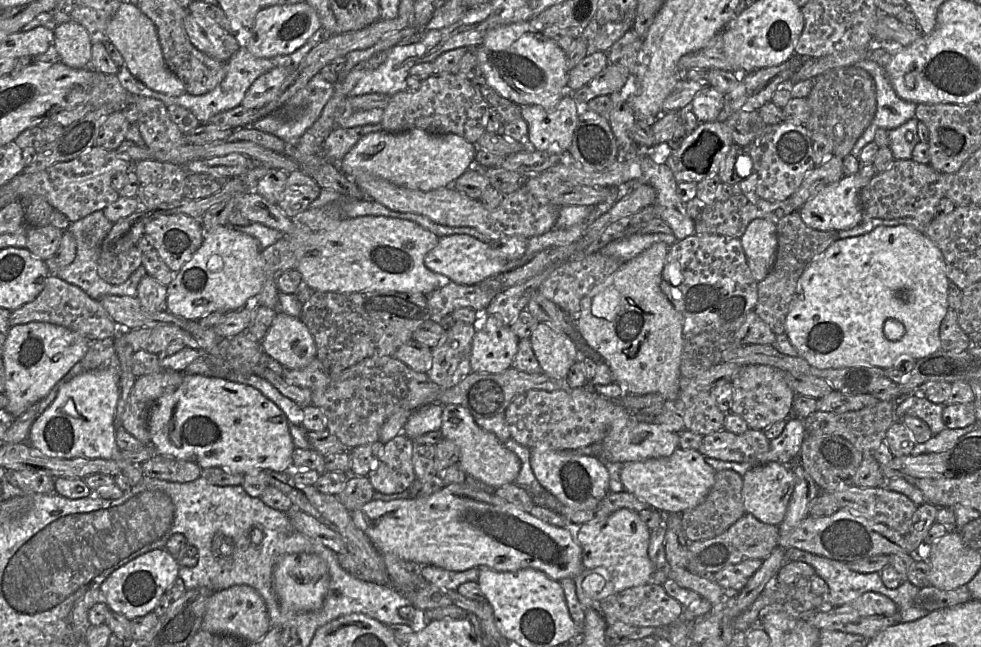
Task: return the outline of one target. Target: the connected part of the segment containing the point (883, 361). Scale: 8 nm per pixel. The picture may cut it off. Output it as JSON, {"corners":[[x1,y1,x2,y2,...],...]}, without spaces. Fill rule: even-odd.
{"corners":[[907,225,878,226,867,234,841,238,835,241,823,254,811,262,798,281,794,298,791,301,791,308,786,317,785,333,797,350,798,355,804,358,812,366,820,369,841,369,859,366,873,366,887,369,899,364,902,360,918,360,942,349,940,326,949,308,949,282,950,281,946,275,946,264,943,254,925,233,919,232],[902,291,906,292,906,297,904,299,901,298],[888,319,897,320,904,325,905,333,899,340,891,341,886,338,884,334,884,324]]}

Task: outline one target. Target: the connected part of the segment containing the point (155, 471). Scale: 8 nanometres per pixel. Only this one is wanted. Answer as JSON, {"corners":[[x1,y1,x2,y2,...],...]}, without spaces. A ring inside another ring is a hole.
{"corners":[[155,454,141,464,144,477,178,483,188,483,201,477,202,469,193,461,180,461]]}

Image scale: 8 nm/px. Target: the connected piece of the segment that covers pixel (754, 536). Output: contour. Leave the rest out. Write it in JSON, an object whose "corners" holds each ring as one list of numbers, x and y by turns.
{"corners":[[745,513,724,533,708,540,689,543,688,570,699,575,712,576,723,568,747,559,766,559,778,545,779,528,759,521]]}

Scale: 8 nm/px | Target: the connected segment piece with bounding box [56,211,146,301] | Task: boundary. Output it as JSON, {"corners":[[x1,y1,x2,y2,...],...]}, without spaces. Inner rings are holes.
{"corners":[[96,211,94,213,89,214,83,219,71,222,68,230,74,236,76,241,76,257,70,265,63,268,56,274,56,277,58,277,59,279,79,287,90,298,97,301,99,301,105,295,136,297,138,284,140,283,140,280,146,275,145,267,141,265,128,278,128,280,121,285,108,284,99,277,97,273,99,251,102,245,102,241,110,231,112,225,113,223,111,223,104,216,102,211]]}

